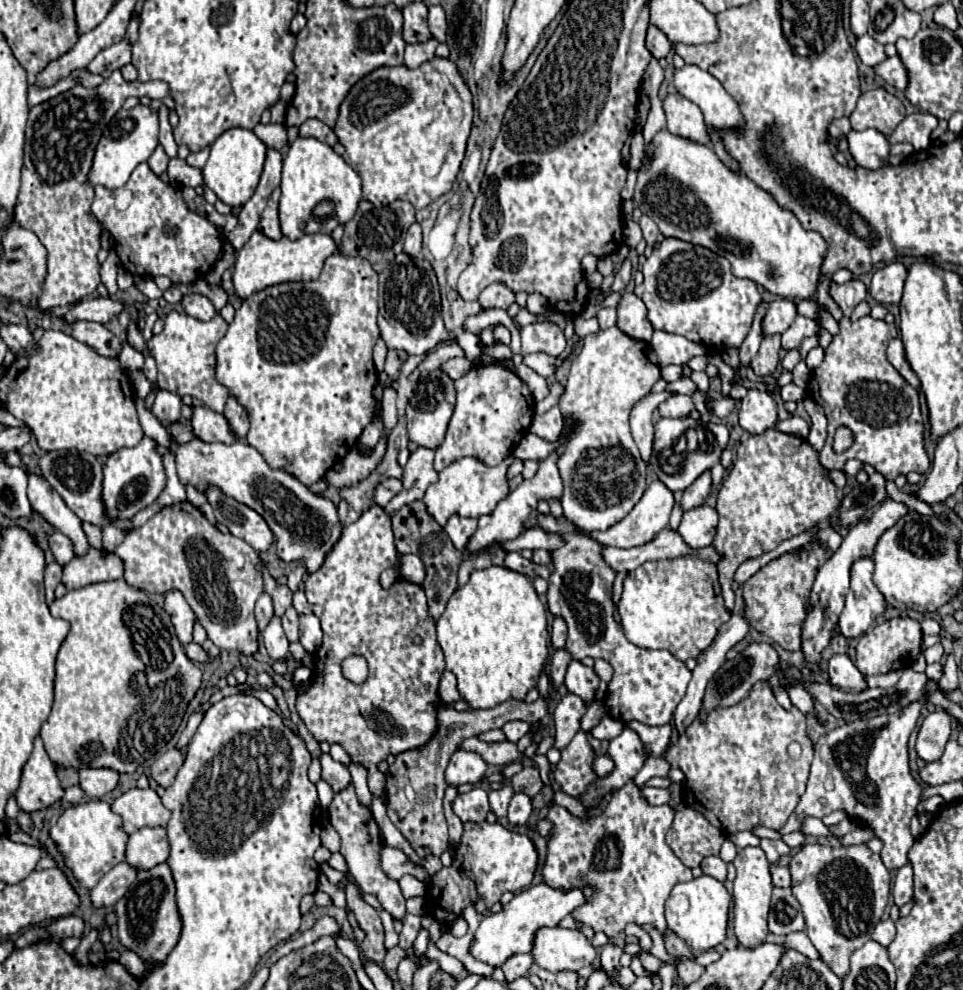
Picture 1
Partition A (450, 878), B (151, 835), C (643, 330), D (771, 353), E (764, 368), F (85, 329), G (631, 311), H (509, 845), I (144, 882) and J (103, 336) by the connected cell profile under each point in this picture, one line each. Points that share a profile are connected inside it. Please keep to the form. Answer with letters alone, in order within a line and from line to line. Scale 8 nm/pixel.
A H
B
C G
D E
F J
I

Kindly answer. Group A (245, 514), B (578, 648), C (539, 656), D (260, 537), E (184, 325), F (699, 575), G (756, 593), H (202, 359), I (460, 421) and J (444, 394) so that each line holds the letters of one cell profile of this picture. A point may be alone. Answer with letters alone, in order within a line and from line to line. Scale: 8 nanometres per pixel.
A D
B
C
E H
F
G
I
J

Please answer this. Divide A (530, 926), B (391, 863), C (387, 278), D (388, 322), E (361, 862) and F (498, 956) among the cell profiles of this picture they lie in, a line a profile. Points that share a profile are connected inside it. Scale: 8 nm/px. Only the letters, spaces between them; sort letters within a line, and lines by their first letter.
A F
B
C D
E

